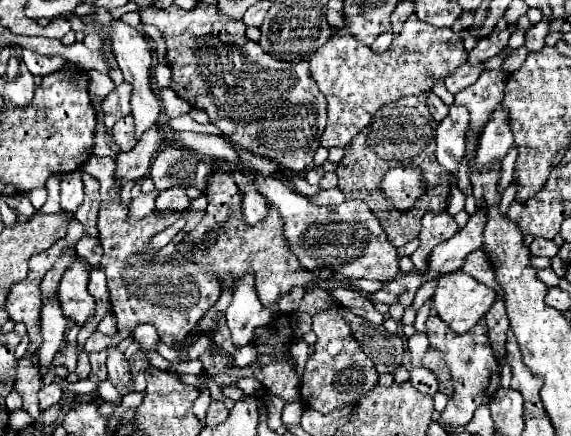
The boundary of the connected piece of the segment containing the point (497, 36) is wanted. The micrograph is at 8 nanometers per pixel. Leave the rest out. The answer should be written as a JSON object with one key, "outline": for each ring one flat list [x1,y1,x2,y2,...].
{"outline":[[505,29,505,31,499,31,499,33,491,33,489,37,483,37,479,39,479,43,469,51,469,57,467,57,467,63,471,67,477,67,481,65,483,61,487,61,489,57,497,55,509,41,511,37,511,31]]}

